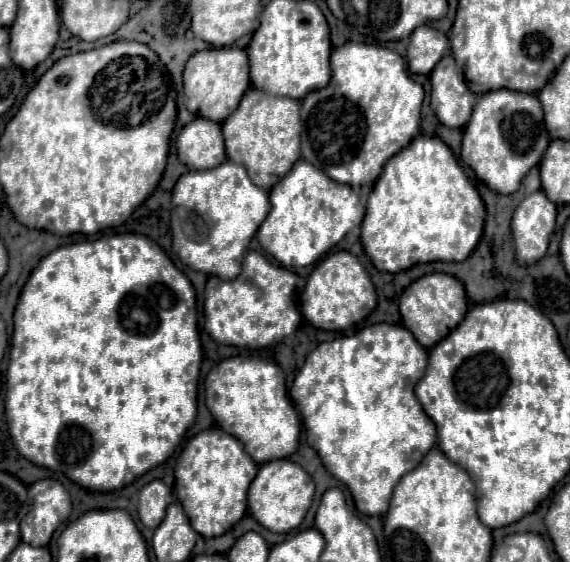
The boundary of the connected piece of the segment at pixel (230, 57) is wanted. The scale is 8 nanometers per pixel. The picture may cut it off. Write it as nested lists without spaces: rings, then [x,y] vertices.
[[[241,48],[201,50],[187,60],[183,84],[185,84],[185,104],[195,116],[203,116],[213,122],[223,122],[239,106],[241,96],[251,86],[247,52]]]

